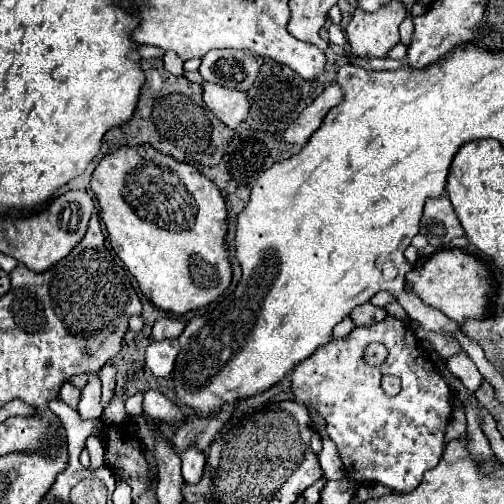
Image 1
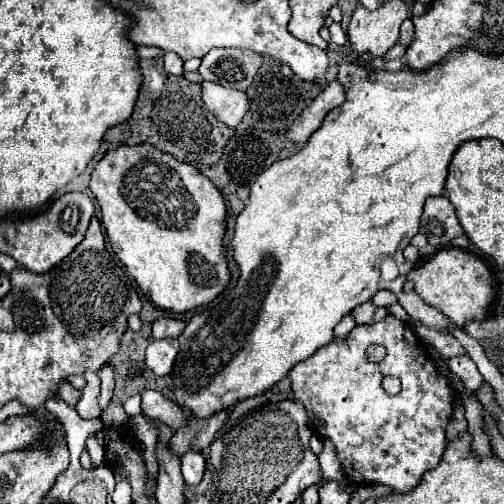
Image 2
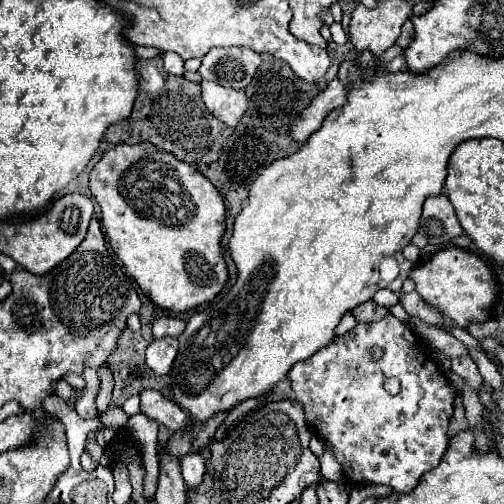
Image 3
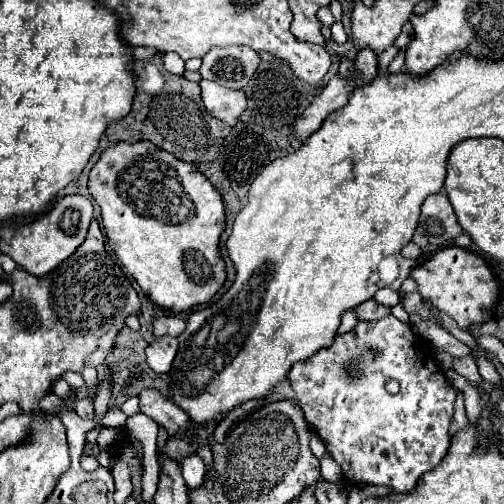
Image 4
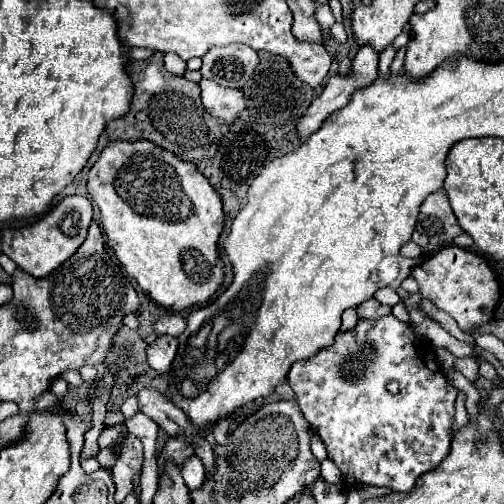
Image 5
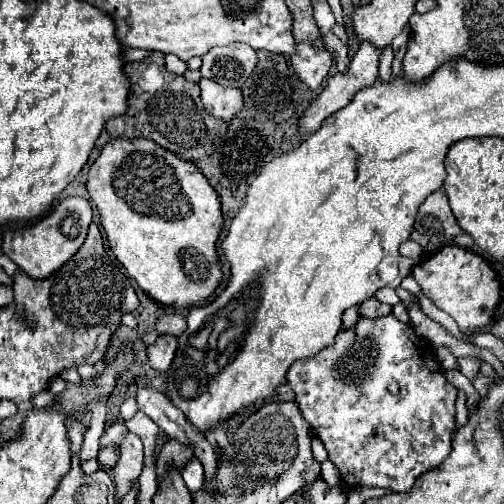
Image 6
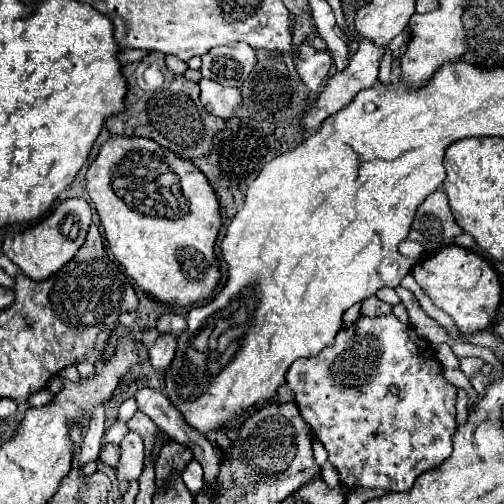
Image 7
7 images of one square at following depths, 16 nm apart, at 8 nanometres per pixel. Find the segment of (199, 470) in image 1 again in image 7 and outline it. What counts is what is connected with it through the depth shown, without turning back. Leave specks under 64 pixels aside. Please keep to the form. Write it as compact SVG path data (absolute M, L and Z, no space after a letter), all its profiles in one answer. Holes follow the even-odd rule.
M192 460L192 462L186 466L186 470L182 472L182 480L184 480L184 484L188 486L188 490L190 490L194 496L202 492L202 488L204 488L204 476L202 476L202 468L200 468L200 464L198 464L196 460Z

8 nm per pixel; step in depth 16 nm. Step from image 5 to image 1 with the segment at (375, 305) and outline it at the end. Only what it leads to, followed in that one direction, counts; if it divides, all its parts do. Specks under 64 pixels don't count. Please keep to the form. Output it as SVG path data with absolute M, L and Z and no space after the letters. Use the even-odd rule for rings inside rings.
M366 302L366 304L362 304L360 308L354 308L354 310L350 312L350 316L352 316L352 320L354 320L356 326L376 324L376 322L384 320L386 314L388 314L388 312L386 312L384 308L378 308L378 306L370 304L370 302Z

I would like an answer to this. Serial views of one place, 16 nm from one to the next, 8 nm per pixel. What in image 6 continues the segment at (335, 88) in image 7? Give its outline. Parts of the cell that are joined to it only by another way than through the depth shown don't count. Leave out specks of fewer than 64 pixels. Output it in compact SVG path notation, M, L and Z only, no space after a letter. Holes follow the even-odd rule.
M360 44L358 52L356 52L354 58L350 60L350 68L346 68L346 72L338 72L338 74L330 76L326 88L322 90L322 94L320 94L320 96L312 102L312 106L306 110L304 118L300 120L300 132L302 132L302 136L310 136L312 132L316 132L316 130L322 126L322 122L324 122L332 112L344 108L344 106L352 100L352 96L354 96L358 90L368 88L368 86L372 86L372 82L376 82L376 78L378 78L378 62L380 62L382 52L384 52L384 50L382 50L382 48L376 48L374 44Z

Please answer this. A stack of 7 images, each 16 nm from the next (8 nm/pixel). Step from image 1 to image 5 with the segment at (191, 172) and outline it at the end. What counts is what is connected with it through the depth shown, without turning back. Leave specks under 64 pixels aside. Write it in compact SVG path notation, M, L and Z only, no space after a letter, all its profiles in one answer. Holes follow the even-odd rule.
M114 140L110 142L100 158L96 160L96 164L90 168L88 172L88 192L92 196L92 200L98 204L100 208L100 218L102 218L102 228L106 232L106 238L108 238L108 246L112 248L112 252L116 254L116 258L122 262L122 266L126 268L126 272L138 282L138 286L142 288L144 294L148 294L156 304L160 306L166 306L166 308L174 308L174 310L184 310L184 308L190 308L194 304L202 304L206 302L222 284L222 278L224 278L224 272L222 272L222 260L218 258L218 238L220 238L220 232L224 228L224 212L222 212L222 202L220 202L220 196L218 192L208 184L208 178L204 174L198 172L198 168L192 164L192 162L184 162L180 160L176 154L152 144L150 140L134 140L134 142L128 142L128 140Z

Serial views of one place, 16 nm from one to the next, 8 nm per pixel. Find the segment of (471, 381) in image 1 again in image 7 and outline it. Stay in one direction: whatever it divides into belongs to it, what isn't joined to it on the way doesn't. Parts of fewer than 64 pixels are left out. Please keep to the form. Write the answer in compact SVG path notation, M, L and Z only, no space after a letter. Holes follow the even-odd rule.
M462 358L460 360L460 370L466 376L474 376L482 366L484 366L484 360L482 358Z

